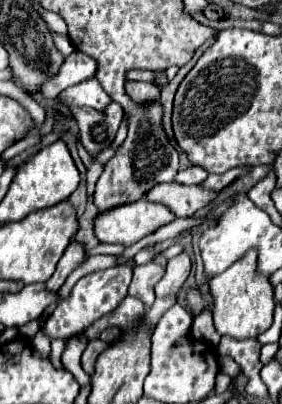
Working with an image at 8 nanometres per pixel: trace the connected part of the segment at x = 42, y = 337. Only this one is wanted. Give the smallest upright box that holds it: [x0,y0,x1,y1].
[31,321,50,357]

